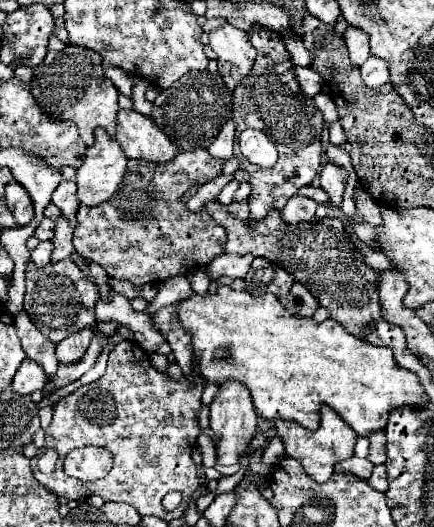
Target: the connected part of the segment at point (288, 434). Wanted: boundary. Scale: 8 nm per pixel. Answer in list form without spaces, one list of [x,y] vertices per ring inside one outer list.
[[[327,405],[321,407],[321,423],[319,423],[317,431],[305,429],[303,425],[293,423],[293,421],[275,421],[275,429],[277,429],[279,439],[285,445],[287,455],[295,457],[305,467],[307,475],[317,483],[329,481],[329,477],[333,475],[333,467],[339,461],[353,455],[353,447],[355,447],[355,441],[357,441],[355,431]]]

